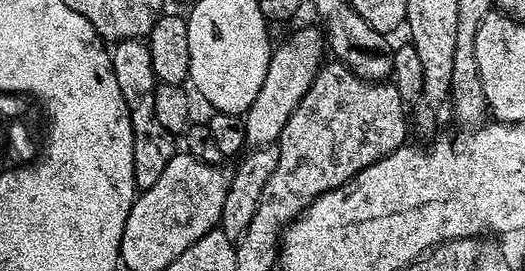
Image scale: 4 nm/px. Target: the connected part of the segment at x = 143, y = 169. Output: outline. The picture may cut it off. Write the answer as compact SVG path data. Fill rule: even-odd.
M133 37L117 42L110 54L112 71L116 71L116 84L120 87L120 95L124 95L124 103L128 107L128 115L132 119L132 151L134 152L135 186L147 189L160 179L164 167L168 167L168 159L176 152L175 134L169 133L156 119L156 91L160 84L158 76L152 71L152 51L143 38Z

